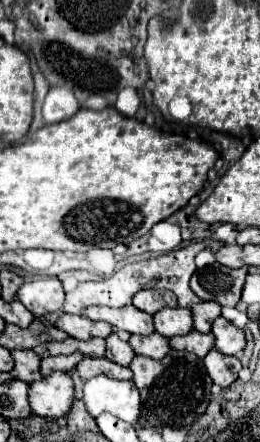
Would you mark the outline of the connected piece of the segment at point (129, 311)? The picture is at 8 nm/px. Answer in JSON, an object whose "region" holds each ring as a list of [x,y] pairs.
{"region":[[[133,304],[123,308],[105,308],[105,306],[89,306],[85,316],[91,320],[103,320],[115,326],[115,330],[127,330],[131,334],[153,334],[153,316],[135,308]]]}

